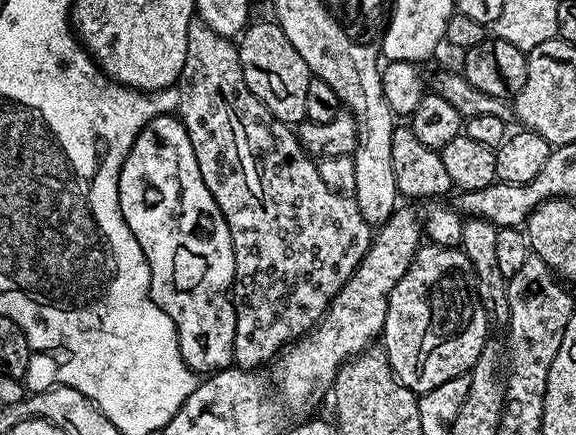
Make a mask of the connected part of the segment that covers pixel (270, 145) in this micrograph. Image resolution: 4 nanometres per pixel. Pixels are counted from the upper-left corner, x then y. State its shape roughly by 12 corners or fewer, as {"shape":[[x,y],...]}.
{"shape":[[192,20],[177,115],[235,251],[234,363],[306,337],[373,228]]}

